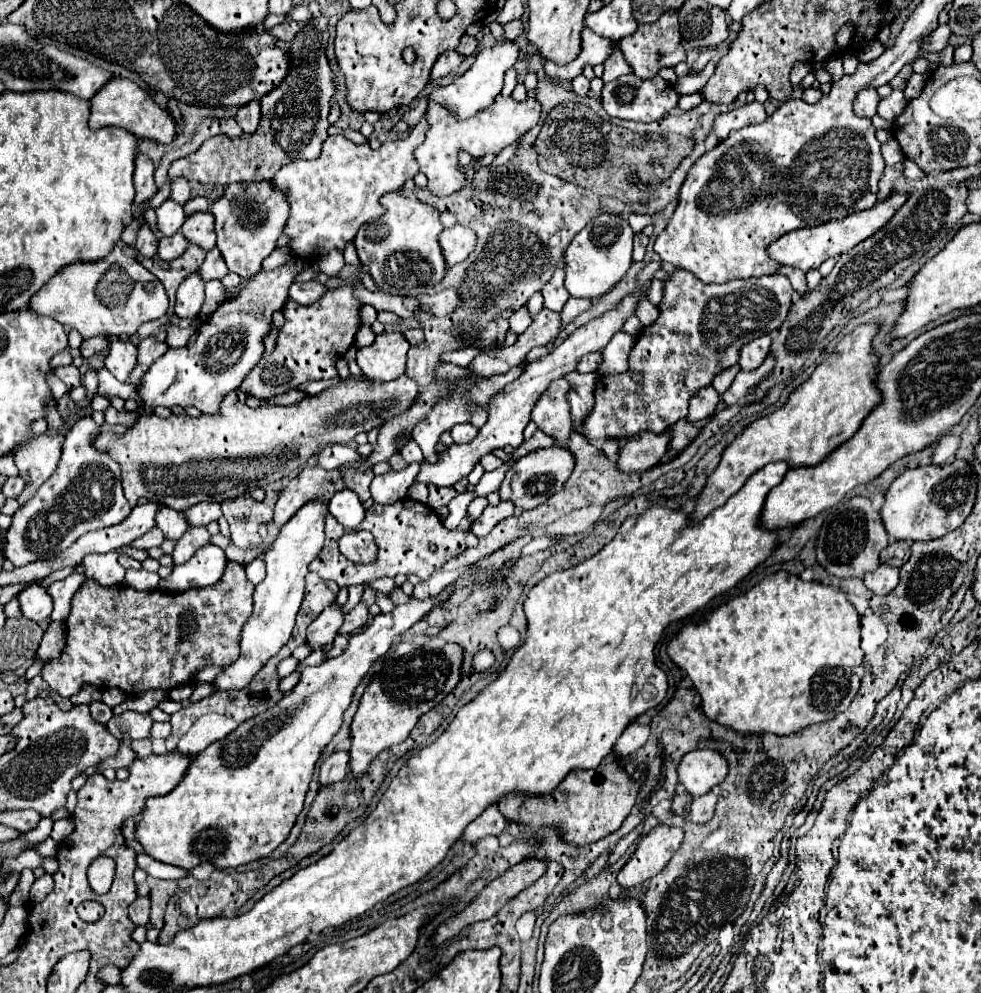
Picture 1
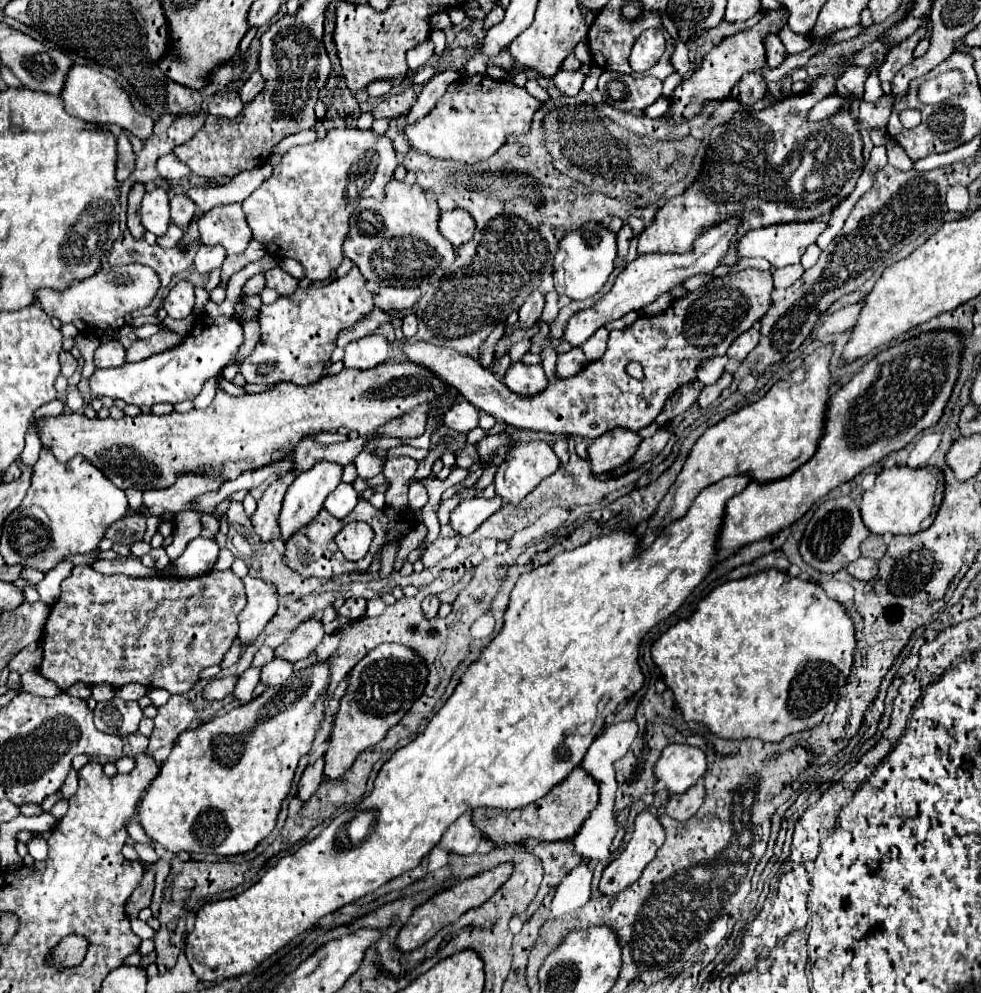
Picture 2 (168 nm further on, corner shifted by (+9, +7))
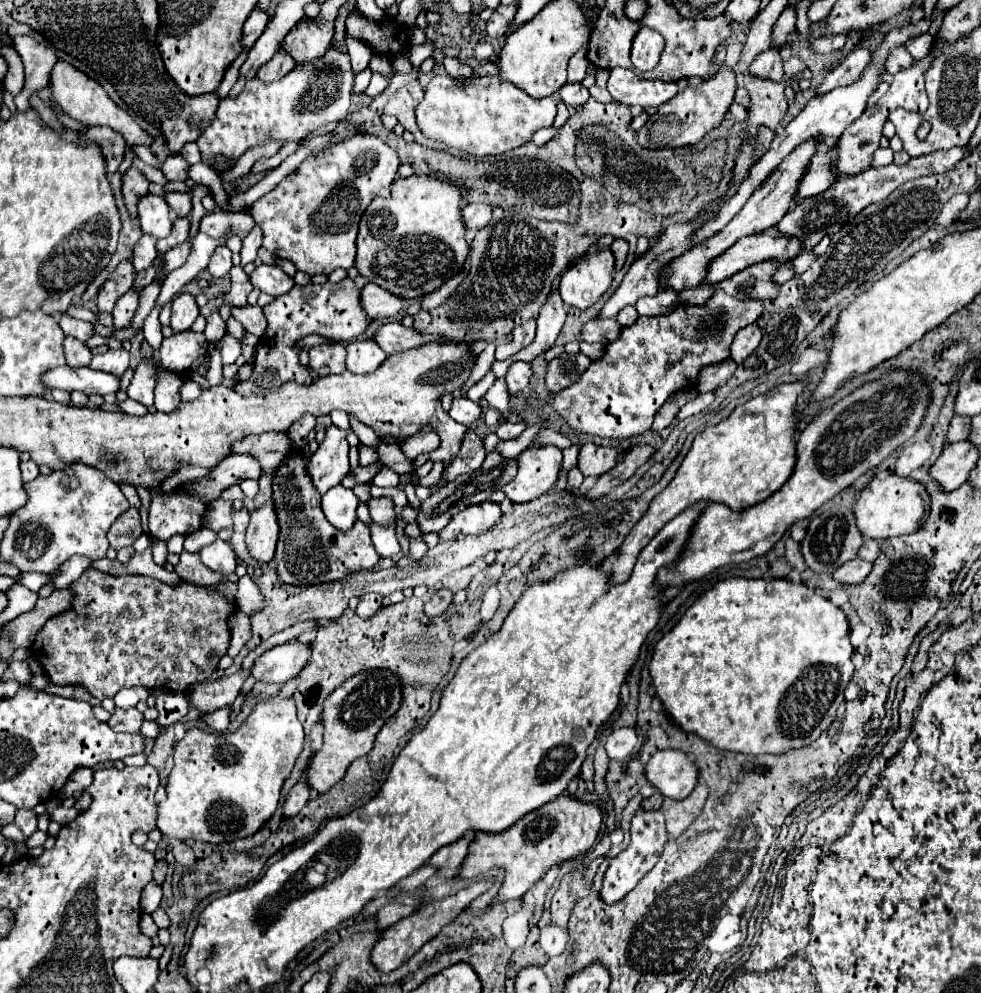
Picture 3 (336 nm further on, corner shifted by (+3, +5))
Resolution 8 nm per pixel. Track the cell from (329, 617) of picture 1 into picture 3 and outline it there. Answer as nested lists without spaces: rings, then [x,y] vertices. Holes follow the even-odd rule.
[[[299,639],[277,645],[265,651],[253,665],[251,675],[257,681],[265,683],[287,683],[291,677],[299,675],[301,669],[309,663],[311,645]]]

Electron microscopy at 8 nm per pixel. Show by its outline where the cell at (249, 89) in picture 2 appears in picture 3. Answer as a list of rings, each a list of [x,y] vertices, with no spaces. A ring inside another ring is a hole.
[[[279,51],[275,55],[275,59],[271,59],[271,63],[265,63],[263,67],[259,67],[257,79],[263,83],[273,83],[273,81],[283,79],[293,69],[295,69],[295,61],[291,59],[291,55]]]

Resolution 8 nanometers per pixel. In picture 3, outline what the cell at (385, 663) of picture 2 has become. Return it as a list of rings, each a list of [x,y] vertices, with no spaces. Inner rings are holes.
[[[369,669],[353,675],[351,679],[343,681],[327,699],[323,709],[323,723],[325,723],[325,743],[323,749],[319,749],[313,759],[309,761],[309,785],[317,789],[319,793],[329,791],[335,783],[343,779],[347,773],[347,767],[367,755],[375,743],[375,735],[383,727],[395,711],[399,711],[399,705],[403,703],[403,683],[401,679],[391,673],[389,669]]]

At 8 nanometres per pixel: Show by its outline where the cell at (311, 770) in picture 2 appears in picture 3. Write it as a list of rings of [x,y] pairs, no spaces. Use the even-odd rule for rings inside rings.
[[[301,779],[301,781],[291,789],[291,793],[289,793],[287,801],[285,801],[285,807],[283,807],[285,817],[297,815],[297,813],[305,807],[305,803],[309,801],[309,795],[311,795],[311,787],[309,787],[309,783],[307,783],[305,779]]]

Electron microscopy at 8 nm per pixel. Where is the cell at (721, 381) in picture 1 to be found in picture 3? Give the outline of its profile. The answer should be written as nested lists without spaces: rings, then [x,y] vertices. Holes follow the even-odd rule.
[[[725,359],[723,363],[711,365],[711,367],[703,367],[699,381],[697,381],[697,389],[699,393],[703,391],[715,391],[719,385],[723,385],[733,373],[735,373],[737,365],[733,359]]]

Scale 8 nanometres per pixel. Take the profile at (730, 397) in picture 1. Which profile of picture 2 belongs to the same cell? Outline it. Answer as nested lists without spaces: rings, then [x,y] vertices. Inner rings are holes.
[[[723,373],[719,381],[715,381],[713,385],[707,385],[707,387],[701,389],[701,393],[699,393],[699,397],[697,397],[695,403],[697,403],[701,409],[707,407],[707,405],[711,405],[729,383],[731,383],[731,373]]]

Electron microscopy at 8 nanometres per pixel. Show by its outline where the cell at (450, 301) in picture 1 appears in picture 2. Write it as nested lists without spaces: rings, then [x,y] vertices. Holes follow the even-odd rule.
[[[379,287],[373,301],[375,301],[375,307],[381,309],[381,311],[391,311],[391,309],[405,311],[405,309],[411,309],[417,303],[419,295],[421,295],[421,291],[417,287],[415,289]]]

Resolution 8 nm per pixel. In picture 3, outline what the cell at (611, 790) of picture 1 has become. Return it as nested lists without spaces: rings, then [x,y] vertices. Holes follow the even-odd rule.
[[[563,793],[551,803],[545,803],[543,807],[513,823],[507,831],[497,835],[477,831],[469,845],[469,855],[463,861],[459,877],[477,877],[489,867],[503,867],[505,883],[499,891],[499,899],[519,899],[549,871],[551,865],[563,863],[577,857],[579,853],[589,851],[595,843],[601,819],[601,809],[595,803],[583,803],[581,799]]]

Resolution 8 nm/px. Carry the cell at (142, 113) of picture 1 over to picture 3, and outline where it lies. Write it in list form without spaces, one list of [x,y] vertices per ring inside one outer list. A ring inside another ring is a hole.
[[[57,61],[57,65],[51,71],[51,93],[53,93],[53,103],[57,103],[69,117],[85,123],[85,125],[107,125],[115,131],[119,131],[129,145],[149,145],[153,143],[153,137],[139,127],[139,123],[123,111],[109,95],[107,91],[89,75],[83,71],[75,69],[73,65],[65,61]]]

